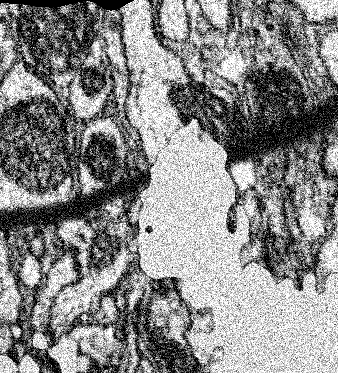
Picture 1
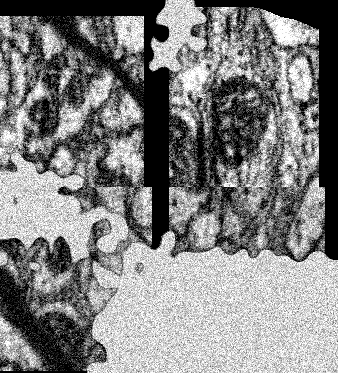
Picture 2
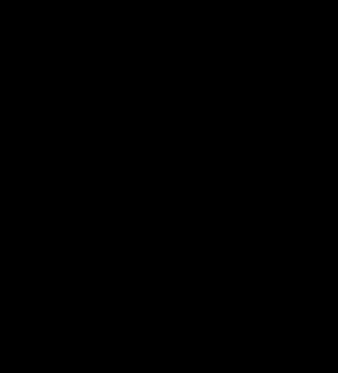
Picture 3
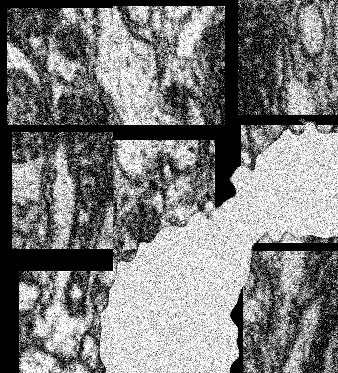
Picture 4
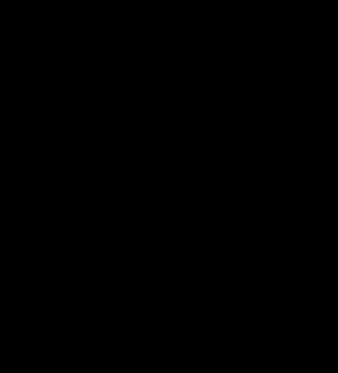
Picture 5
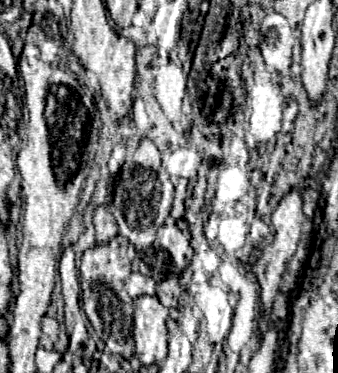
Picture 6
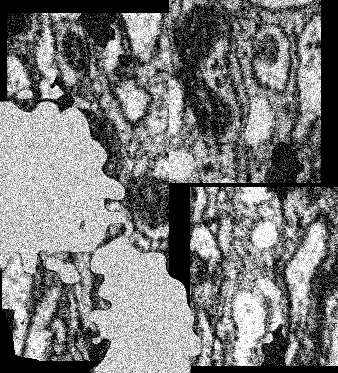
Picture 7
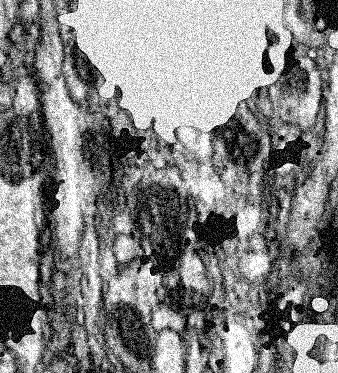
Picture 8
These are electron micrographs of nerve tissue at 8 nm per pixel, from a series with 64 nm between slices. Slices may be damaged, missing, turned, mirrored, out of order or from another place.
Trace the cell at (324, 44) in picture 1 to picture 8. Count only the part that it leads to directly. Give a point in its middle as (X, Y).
(301, 81)

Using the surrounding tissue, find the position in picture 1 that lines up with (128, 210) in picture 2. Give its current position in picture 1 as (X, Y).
(152, 30)

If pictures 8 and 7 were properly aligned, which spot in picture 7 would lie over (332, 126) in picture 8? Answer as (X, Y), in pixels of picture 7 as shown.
(301, 98)

